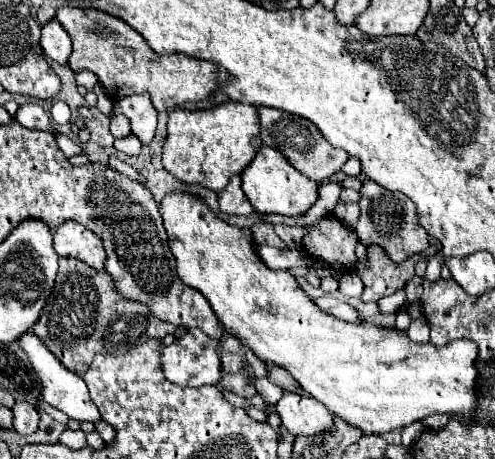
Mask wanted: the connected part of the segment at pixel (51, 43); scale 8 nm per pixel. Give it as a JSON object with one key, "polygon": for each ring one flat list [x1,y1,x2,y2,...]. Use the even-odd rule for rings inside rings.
{"polygon":[[50,20,48,24,42,26,42,36,40,36,40,46,44,56,48,56,50,60,58,62,58,64,66,64,70,50,72,50,72,42,70,36,66,34,66,30,60,26,58,20]]}

